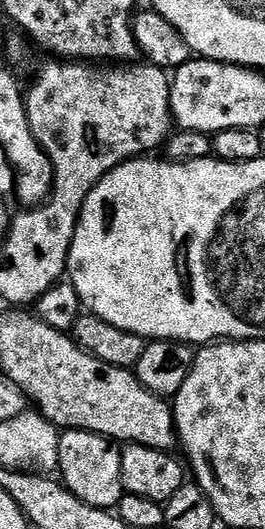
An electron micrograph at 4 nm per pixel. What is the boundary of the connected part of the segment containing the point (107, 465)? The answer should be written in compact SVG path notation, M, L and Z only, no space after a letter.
M63 430L59 435L58 477L77 500L98 510L114 511L125 493L119 452L116 443L100 434L88 430Z

